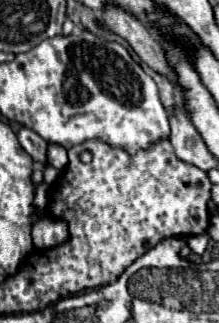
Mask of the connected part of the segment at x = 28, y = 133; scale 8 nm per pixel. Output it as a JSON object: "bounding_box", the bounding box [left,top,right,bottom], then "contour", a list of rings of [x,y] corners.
{"bounding_box":[18,128,48,168],"contour":[[[20,128],[18,140],[20,140],[22,148],[24,148],[42,168],[48,168],[48,158],[46,158],[48,142],[46,142],[44,138],[36,136],[36,132],[32,132],[30,128]]]}

